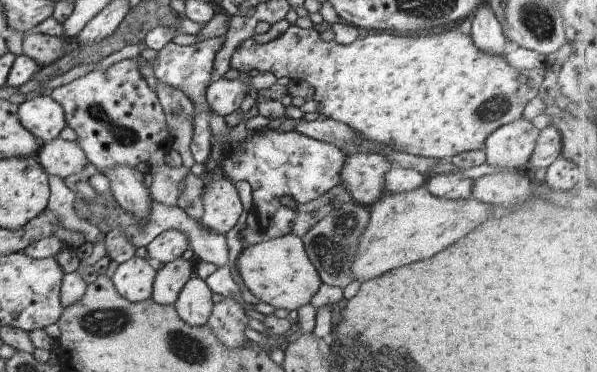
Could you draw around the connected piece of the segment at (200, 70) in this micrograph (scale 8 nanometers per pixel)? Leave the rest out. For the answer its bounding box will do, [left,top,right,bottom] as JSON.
[150,36,225,163]

